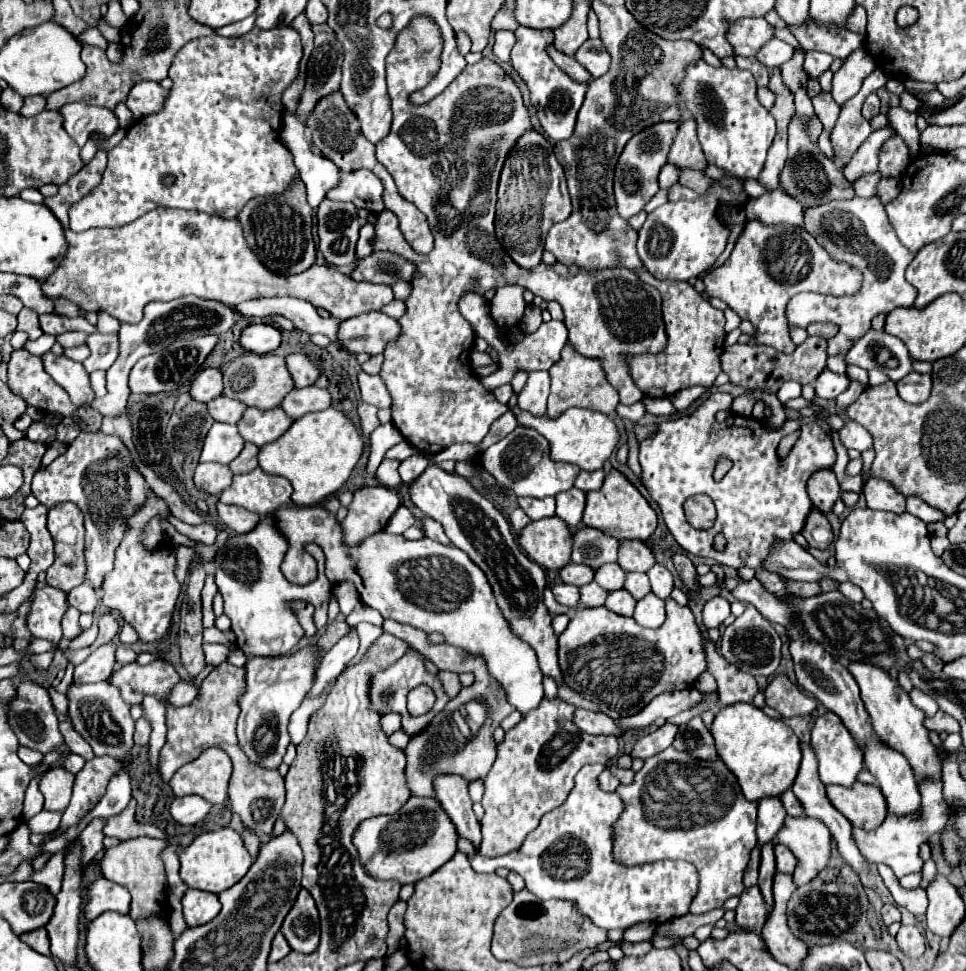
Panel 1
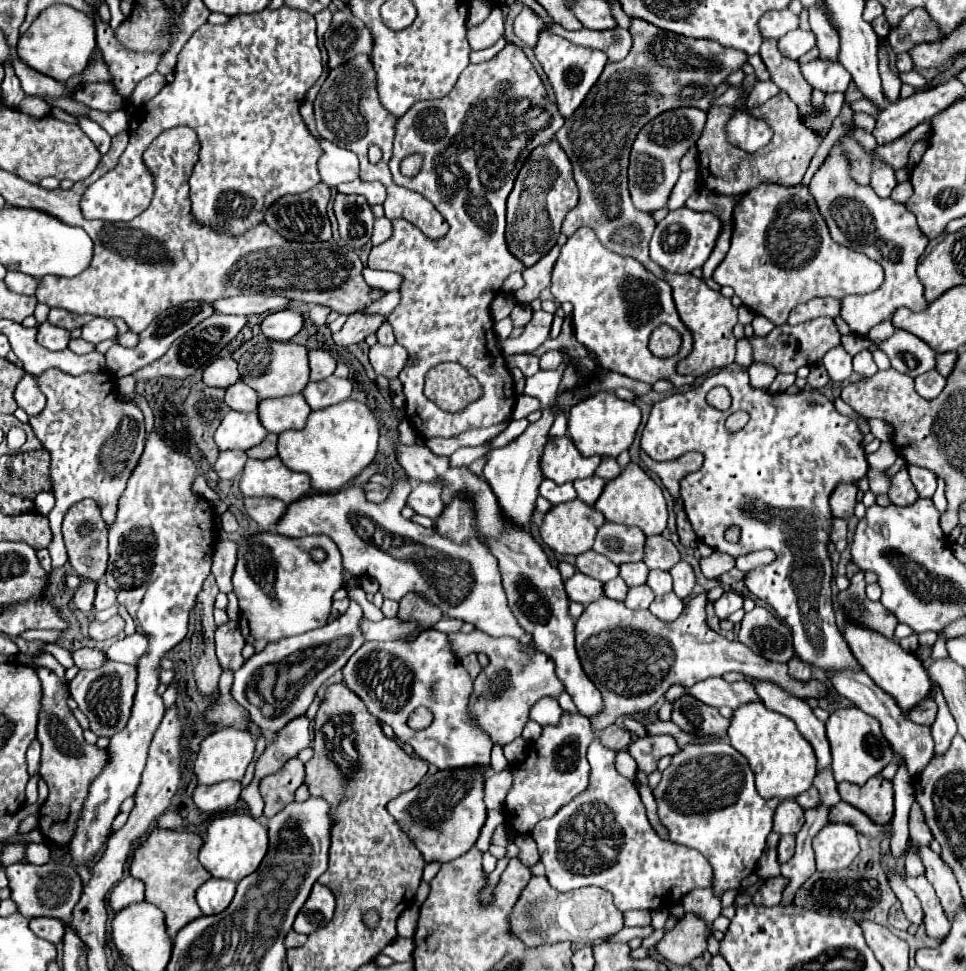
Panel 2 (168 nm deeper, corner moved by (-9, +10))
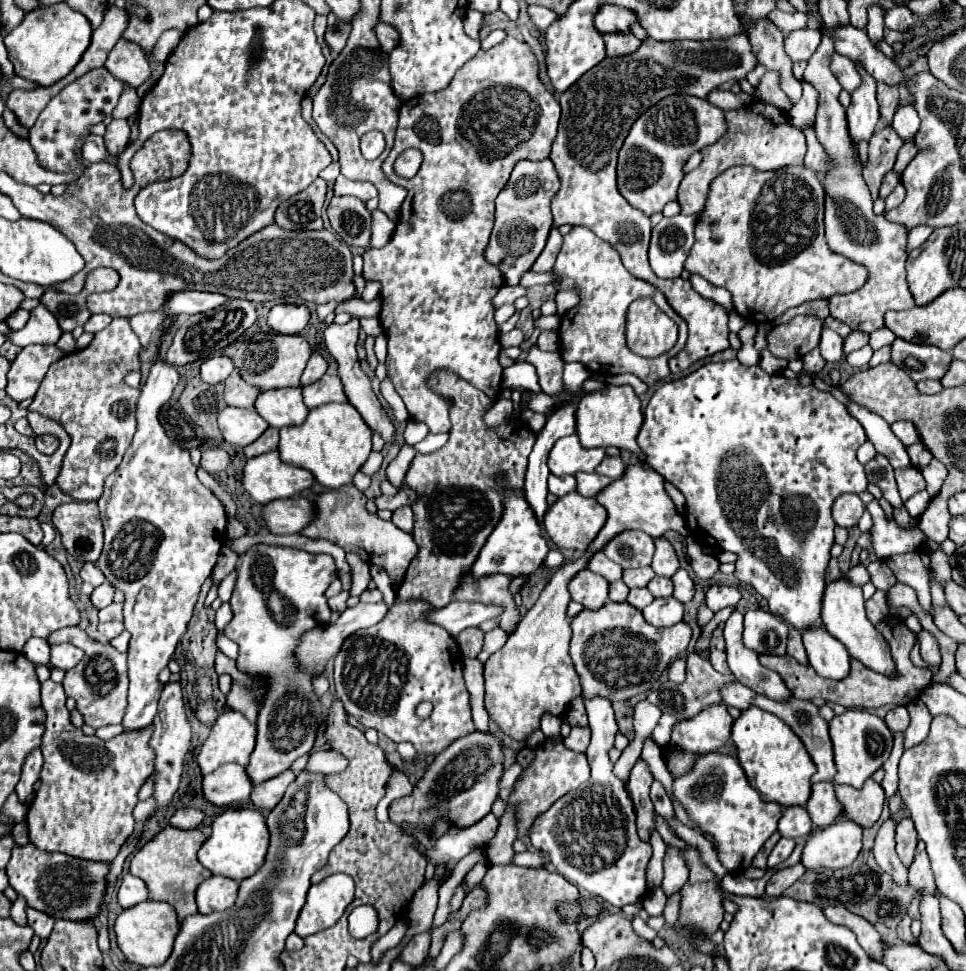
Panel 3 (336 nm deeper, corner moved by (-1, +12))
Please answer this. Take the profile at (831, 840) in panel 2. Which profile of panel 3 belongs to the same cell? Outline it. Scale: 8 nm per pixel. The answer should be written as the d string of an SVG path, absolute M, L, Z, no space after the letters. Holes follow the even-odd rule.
M849 820L825 826L821 830L809 832L805 838L801 864L805 868L845 868L849 866L861 850L861 826Z

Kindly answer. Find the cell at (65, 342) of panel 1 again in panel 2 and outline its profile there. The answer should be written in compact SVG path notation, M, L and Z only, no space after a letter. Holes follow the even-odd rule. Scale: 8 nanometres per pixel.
M95 318L83 326L83 340L93 342L93 344L103 342L107 338L115 338L115 336L117 336L117 326L113 324L113 320Z

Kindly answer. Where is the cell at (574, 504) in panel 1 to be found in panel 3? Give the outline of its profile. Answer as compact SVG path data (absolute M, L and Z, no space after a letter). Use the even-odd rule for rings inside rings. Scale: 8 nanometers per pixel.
M579 472L579 474L575 474L575 478L577 478L577 492L581 496L597 496L611 482L607 476L601 476L595 472L591 472L591 474Z

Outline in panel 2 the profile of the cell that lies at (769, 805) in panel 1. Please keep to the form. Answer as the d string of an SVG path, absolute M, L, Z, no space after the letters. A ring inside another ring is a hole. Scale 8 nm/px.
M785 800L777 808L773 830L779 834L797 834L805 824L803 808L795 800Z

